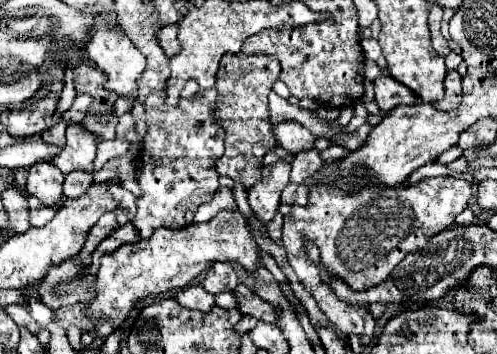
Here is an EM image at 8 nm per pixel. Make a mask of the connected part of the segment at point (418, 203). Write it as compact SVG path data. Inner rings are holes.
M429 178L421 180L415 186L401 186L401 188L385 188L381 184L365 184L365 182L353 182L347 188L339 188L335 194L331 194L331 182L329 184L315 184L309 188L309 202L307 206L291 206L291 214L285 216L283 222L283 246L287 248L287 258L291 268L297 272L303 288L313 294L319 308L325 312L325 316L345 334L363 334L363 316L365 310L359 304L345 304L339 300L333 292L333 288L325 282L323 270L329 272L329 276L337 276L339 280L345 280L349 288L355 288L355 292L361 292L365 288L381 284L389 272L409 254L409 252L421 252L429 238L443 232L445 228L453 226L455 216L467 208L471 196L471 186L465 180L459 178ZM303 238L313 242L319 248L321 268L307 258L307 248Z

